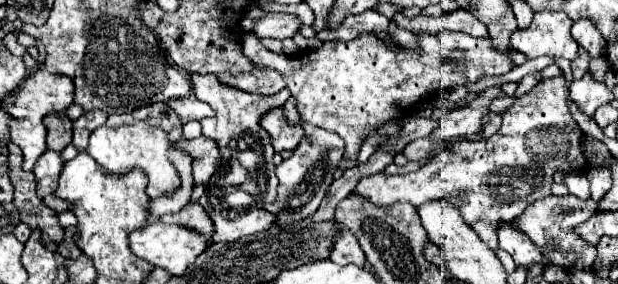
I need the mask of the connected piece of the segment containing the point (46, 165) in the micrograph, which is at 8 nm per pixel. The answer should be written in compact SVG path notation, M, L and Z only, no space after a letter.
M46 151L34 165L34 175L36 175L36 193L38 197L46 197L56 191L58 187L58 177L64 161L58 151Z

